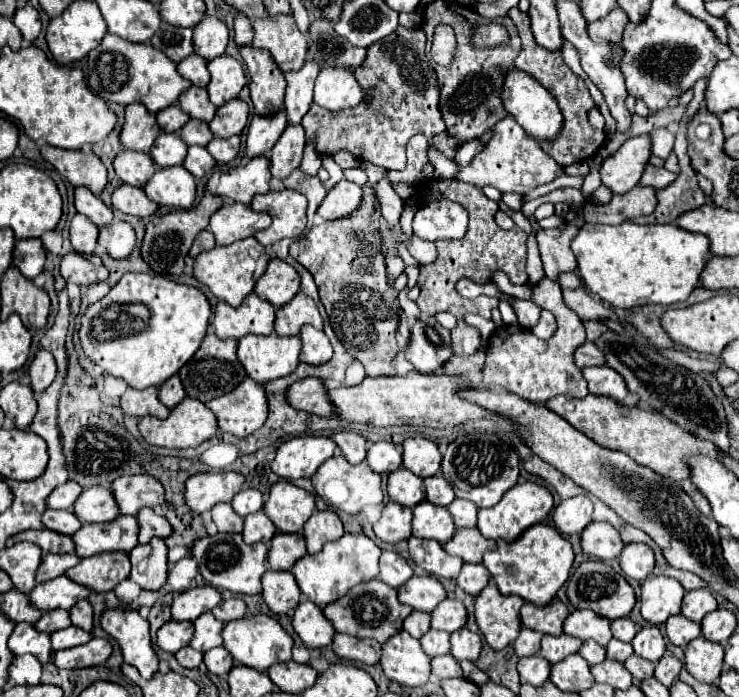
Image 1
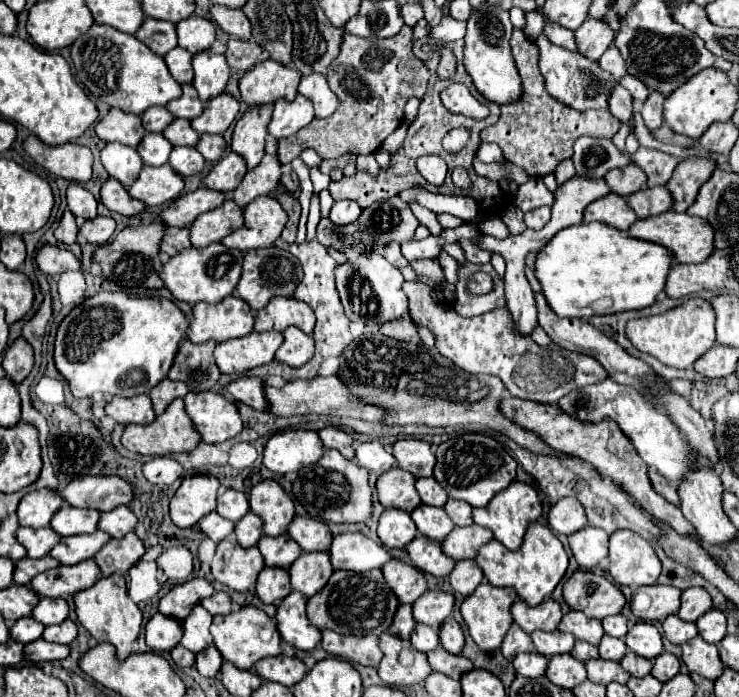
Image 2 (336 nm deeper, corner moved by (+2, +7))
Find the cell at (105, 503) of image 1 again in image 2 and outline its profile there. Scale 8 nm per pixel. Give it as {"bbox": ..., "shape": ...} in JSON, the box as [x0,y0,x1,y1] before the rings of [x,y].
{"bbox":[50,504,100,536],"shape":[[[64,504],[52,518],[50,526],[62,536],[92,534],[98,528],[100,512],[96,510],[76,510],[76,506]]]}

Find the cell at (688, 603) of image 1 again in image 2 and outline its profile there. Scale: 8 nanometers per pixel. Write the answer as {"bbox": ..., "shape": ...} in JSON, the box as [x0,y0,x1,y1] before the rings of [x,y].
{"bbox":[678,588,712,622],"shape":[[[688,588],[682,592],[682,606],[678,616],[688,622],[696,622],[704,612],[712,608],[712,598],[704,588]]]}

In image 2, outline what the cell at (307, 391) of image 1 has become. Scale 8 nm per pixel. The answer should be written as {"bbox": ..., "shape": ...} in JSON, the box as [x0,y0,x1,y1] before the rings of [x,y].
{"bbox":[226,376,268,410],"shape":[[[240,376],[232,384],[226,386],[226,392],[230,392],[232,400],[244,402],[252,406],[254,410],[268,410],[268,398],[264,392],[266,382],[256,376]]]}

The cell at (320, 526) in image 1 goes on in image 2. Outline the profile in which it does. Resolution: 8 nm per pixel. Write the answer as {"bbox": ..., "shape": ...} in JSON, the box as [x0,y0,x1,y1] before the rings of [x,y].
{"bbox":[288,516,334,552],"shape":[[[296,516],[288,526],[288,536],[292,536],[304,552],[328,552],[334,538],[326,522],[310,516]]]}

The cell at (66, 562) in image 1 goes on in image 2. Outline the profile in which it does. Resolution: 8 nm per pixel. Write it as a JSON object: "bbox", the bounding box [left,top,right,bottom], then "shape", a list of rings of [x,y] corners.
{"bbox":[14,556,60,584],"shape":[[[44,556],[44,558],[22,558],[16,566],[16,572],[14,572],[14,582],[16,584],[30,584],[30,580],[44,572],[44,570],[50,570],[50,568],[56,568],[60,566],[60,562],[56,562],[56,558],[52,556]]]}

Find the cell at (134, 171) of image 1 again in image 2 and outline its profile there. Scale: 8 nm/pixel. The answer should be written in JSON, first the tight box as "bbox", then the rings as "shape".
{"bbox":[102,144,142,188],"shape":[[[106,144],[102,150],[102,164],[112,178],[118,178],[126,188],[138,178],[142,170],[142,158],[136,148],[124,144]]]}

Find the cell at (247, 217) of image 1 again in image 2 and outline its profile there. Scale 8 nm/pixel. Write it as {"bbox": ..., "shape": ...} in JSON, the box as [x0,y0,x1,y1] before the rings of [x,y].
{"bbox":[190,200,244,248],"shape":[[[226,200],[222,206],[200,214],[190,230],[192,246],[204,248],[216,240],[226,238],[244,224],[244,210],[234,200]]]}

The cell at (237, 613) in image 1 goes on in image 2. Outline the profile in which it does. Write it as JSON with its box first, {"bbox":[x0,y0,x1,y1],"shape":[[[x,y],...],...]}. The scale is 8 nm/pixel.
{"bbox":[200,592,232,616],"shape":[[[214,592],[210,598],[204,598],[200,604],[212,616],[216,616],[216,614],[230,614],[230,610],[232,610],[232,600],[230,600],[230,596],[226,592]]]}

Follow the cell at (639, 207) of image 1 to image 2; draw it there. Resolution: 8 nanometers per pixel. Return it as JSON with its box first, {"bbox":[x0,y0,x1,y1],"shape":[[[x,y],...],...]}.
{"bbox":[584,194,636,232],"shape":[[[608,194],[596,202],[592,202],[584,210],[584,222],[608,222],[610,226],[626,232],[634,222],[636,214],[630,210],[628,202],[624,196],[618,194]]]}

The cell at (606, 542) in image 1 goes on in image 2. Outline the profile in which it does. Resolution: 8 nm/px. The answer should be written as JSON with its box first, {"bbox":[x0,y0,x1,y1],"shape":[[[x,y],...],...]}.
{"bbox":[568,526,608,568],"shape":[[[584,526],[580,532],[568,536],[570,550],[580,568],[594,568],[608,556],[608,534],[598,526]]]}

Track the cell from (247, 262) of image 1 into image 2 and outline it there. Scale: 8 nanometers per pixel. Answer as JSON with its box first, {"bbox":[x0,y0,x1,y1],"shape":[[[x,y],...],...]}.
{"bbox":[160,242,244,304],"shape":[[[214,242],[206,248],[192,246],[188,250],[182,250],[174,258],[170,258],[160,272],[160,278],[164,280],[166,288],[172,292],[176,300],[188,304],[198,304],[198,302],[216,304],[234,292],[242,274],[242,260],[244,254],[240,250],[226,248],[222,242]]]}

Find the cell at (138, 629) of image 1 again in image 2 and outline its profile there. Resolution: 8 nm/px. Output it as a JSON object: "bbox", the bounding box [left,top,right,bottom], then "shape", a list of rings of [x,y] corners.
{"bbox":[74,574,142,660],"shape":[[[112,574],[108,578],[100,578],[96,586],[88,590],[80,590],[74,596],[76,604],[76,616],[78,622],[98,640],[98,642],[110,642],[116,646],[118,660],[124,660],[132,654],[132,644],[140,636],[142,628],[142,612],[140,608],[130,600],[126,580],[122,574]]]}

